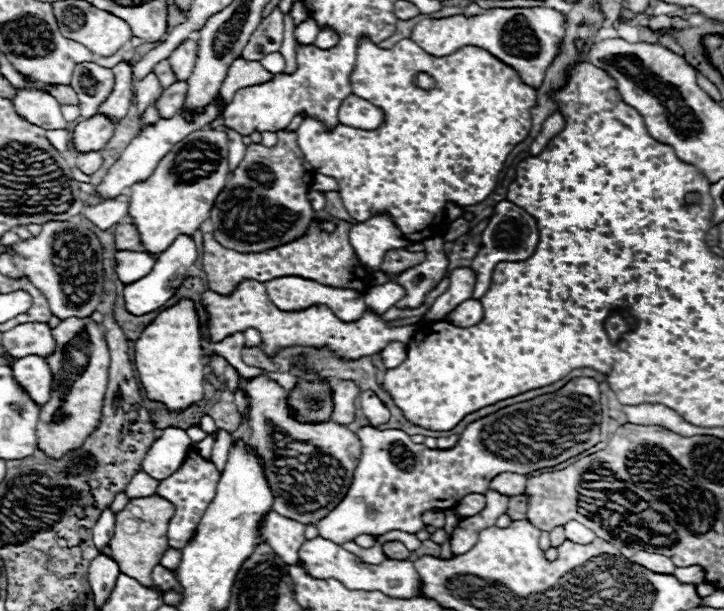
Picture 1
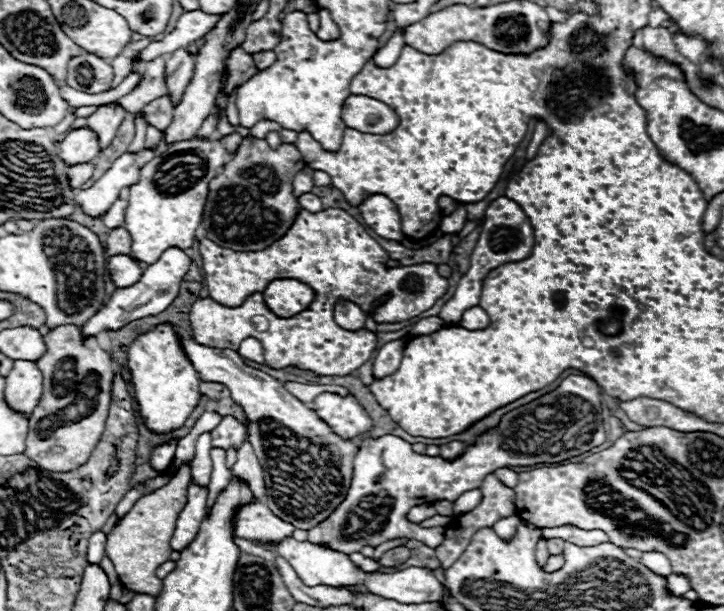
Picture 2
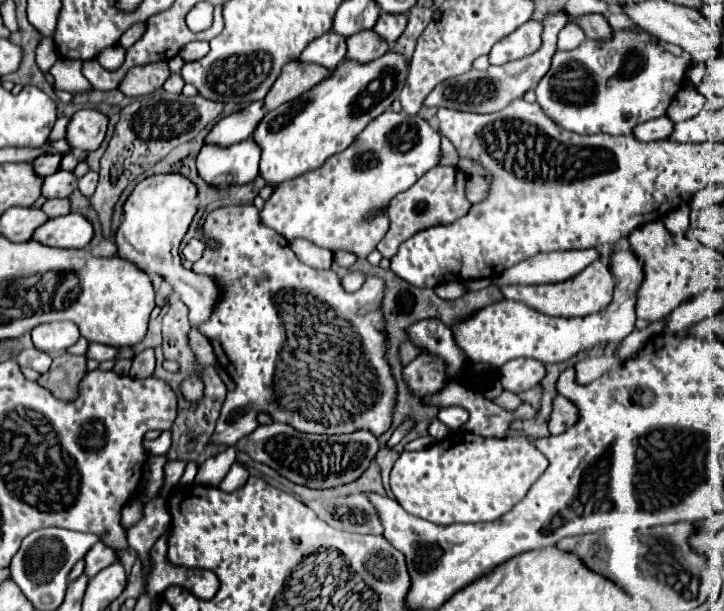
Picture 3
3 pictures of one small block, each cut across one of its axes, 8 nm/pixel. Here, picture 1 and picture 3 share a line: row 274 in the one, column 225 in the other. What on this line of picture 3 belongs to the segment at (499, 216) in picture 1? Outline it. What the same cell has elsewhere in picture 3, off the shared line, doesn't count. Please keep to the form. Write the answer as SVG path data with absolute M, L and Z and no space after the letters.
M234 462L232 468L230 468L230 472L226 474L226 478L220 482L220 488L222 488L224 492L234 492L234 490L238 490L242 484L246 484L246 478L248 478L246 472L248 472L248 470L246 470L242 464Z

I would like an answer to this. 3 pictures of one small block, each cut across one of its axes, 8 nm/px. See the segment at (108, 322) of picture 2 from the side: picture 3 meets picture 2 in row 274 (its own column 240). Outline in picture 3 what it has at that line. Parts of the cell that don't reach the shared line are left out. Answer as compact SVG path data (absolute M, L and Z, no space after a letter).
M248 138L232 146L204 144L198 154L198 174L212 186L246 184L258 176L260 146Z

